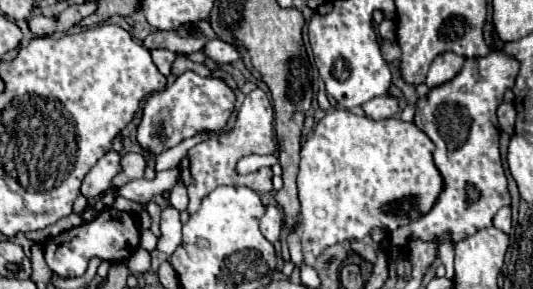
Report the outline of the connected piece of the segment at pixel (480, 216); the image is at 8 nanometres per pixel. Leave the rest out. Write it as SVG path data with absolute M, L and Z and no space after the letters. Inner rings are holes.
M491 50L487 56L467 58L455 78L431 88L423 102L419 98L415 104L415 124L435 144L433 162L443 178L443 190L429 214L423 214L417 222L399 226L389 234L389 246L399 252L409 252L411 242L427 242L429 238L441 234L449 234L451 242L459 242L473 236L477 230L493 226L493 216L497 210L511 206L507 176L499 156L497 106L503 102L505 90L515 84L517 74L517 58L505 54L503 50ZM469 186L479 192L479 200L469 202Z

